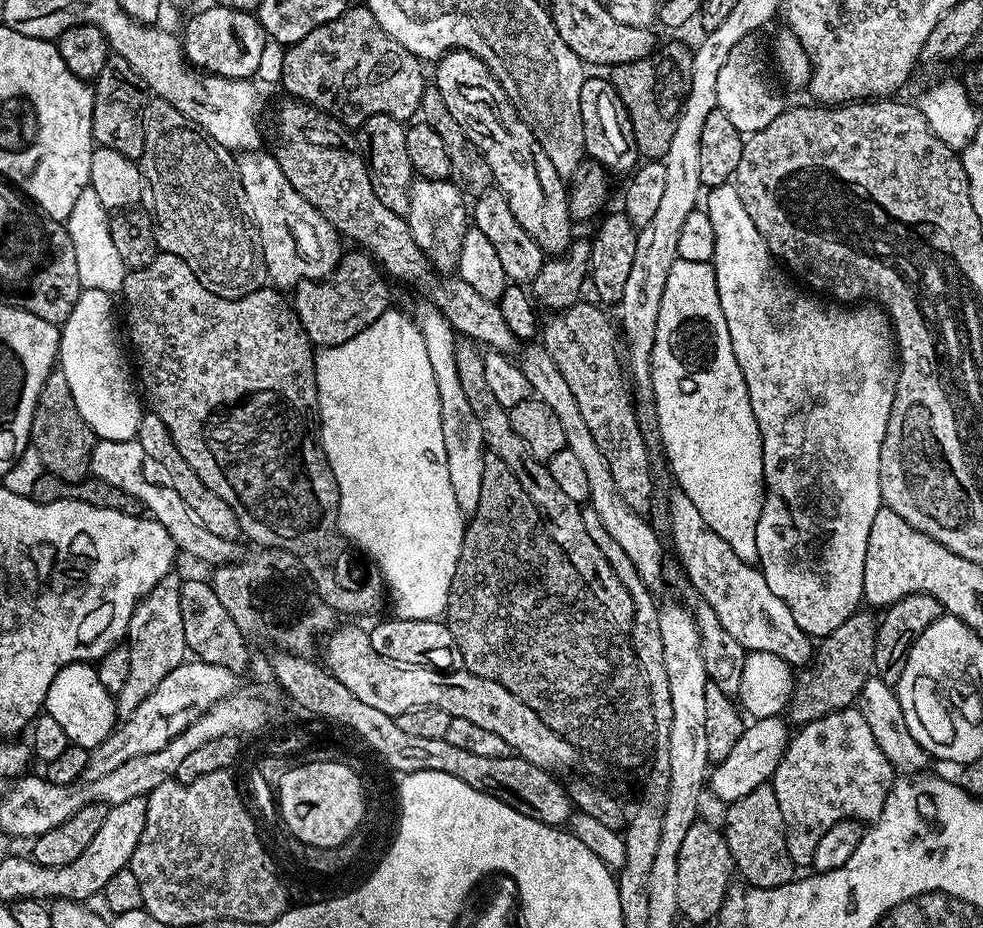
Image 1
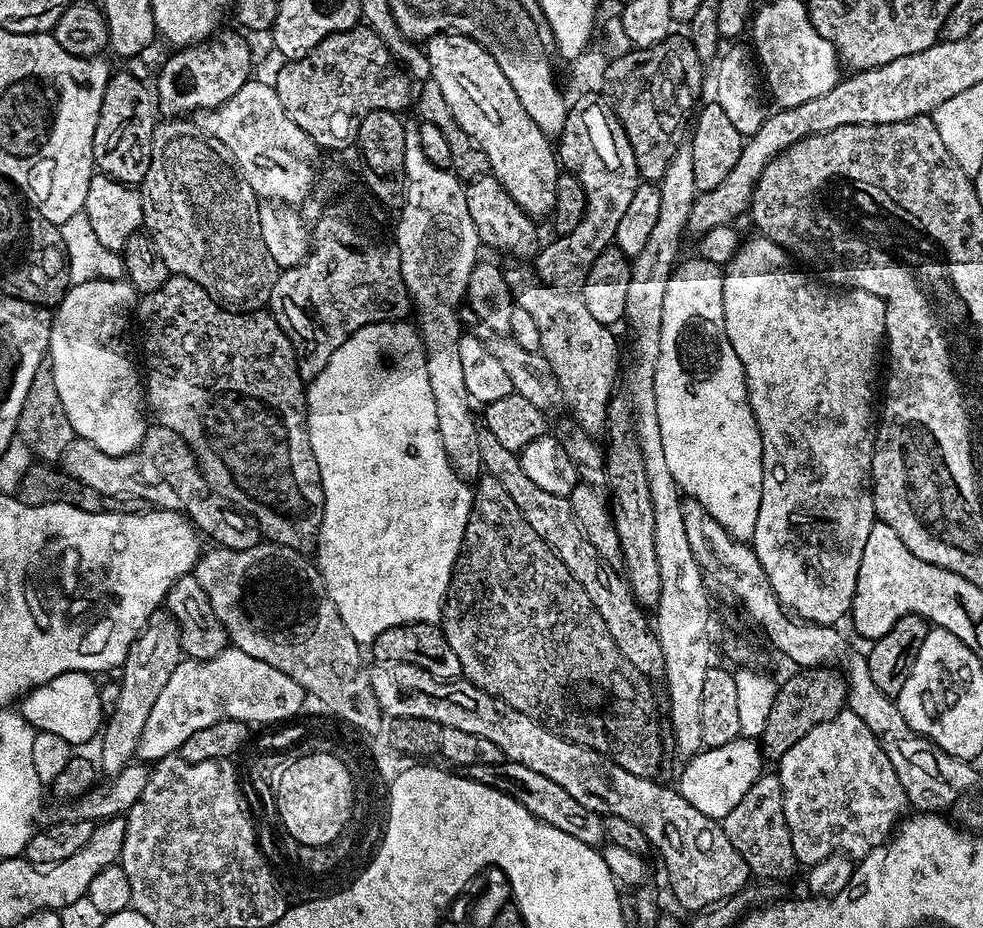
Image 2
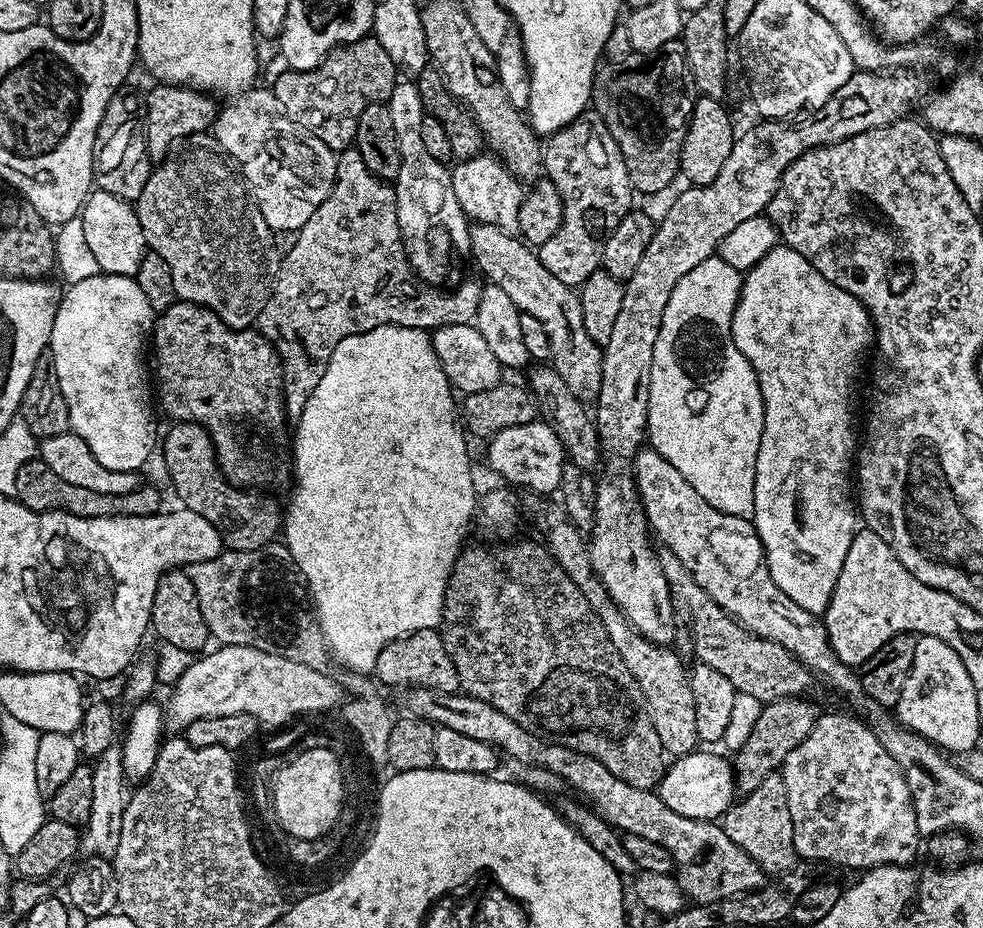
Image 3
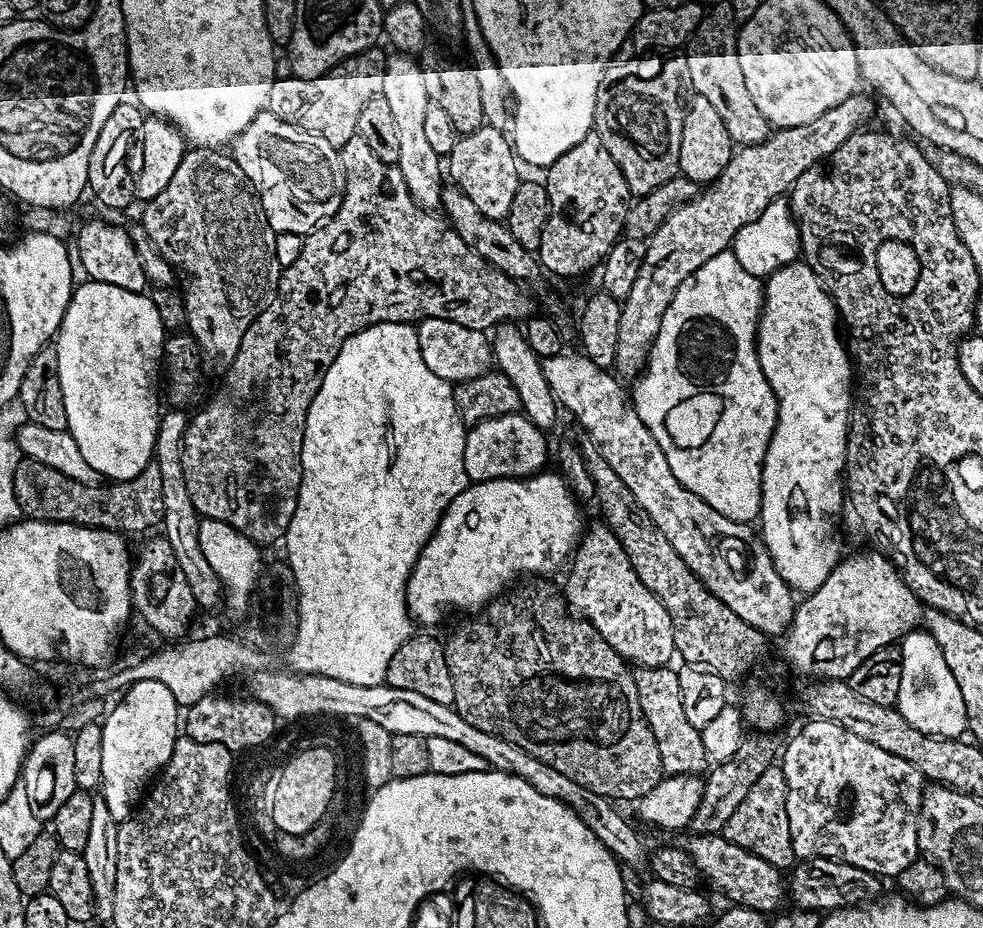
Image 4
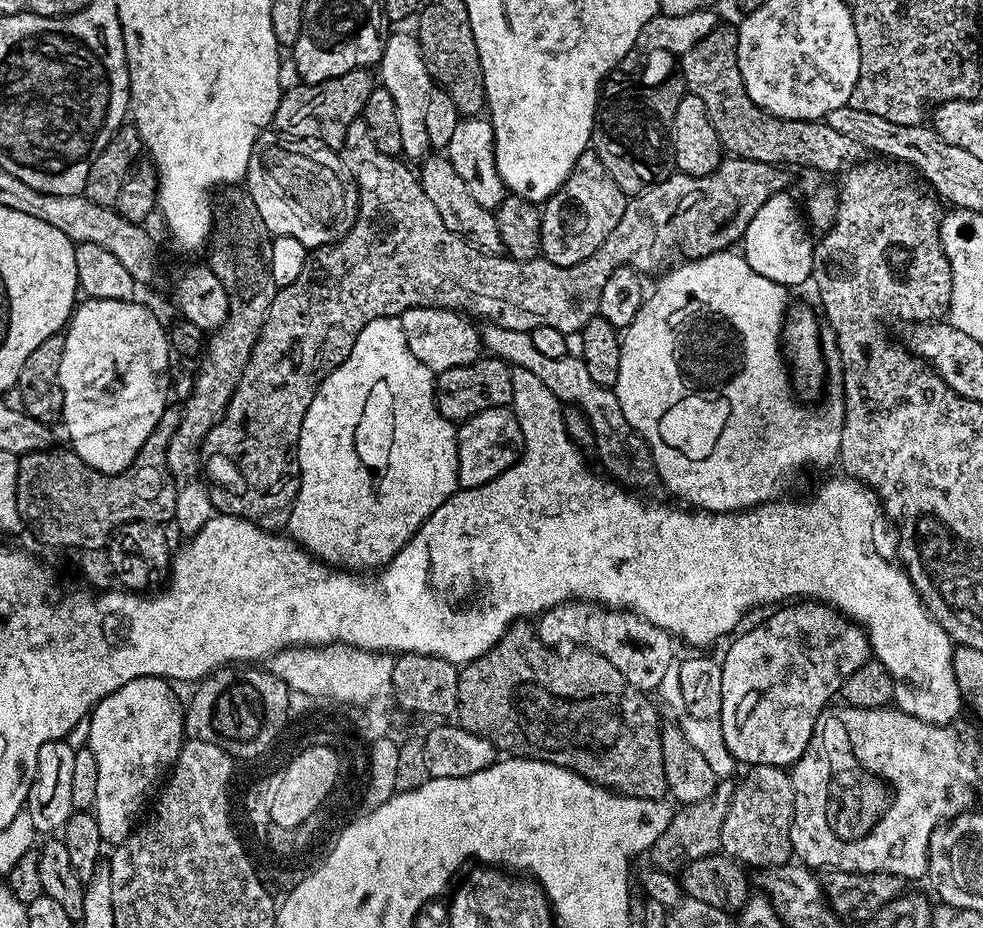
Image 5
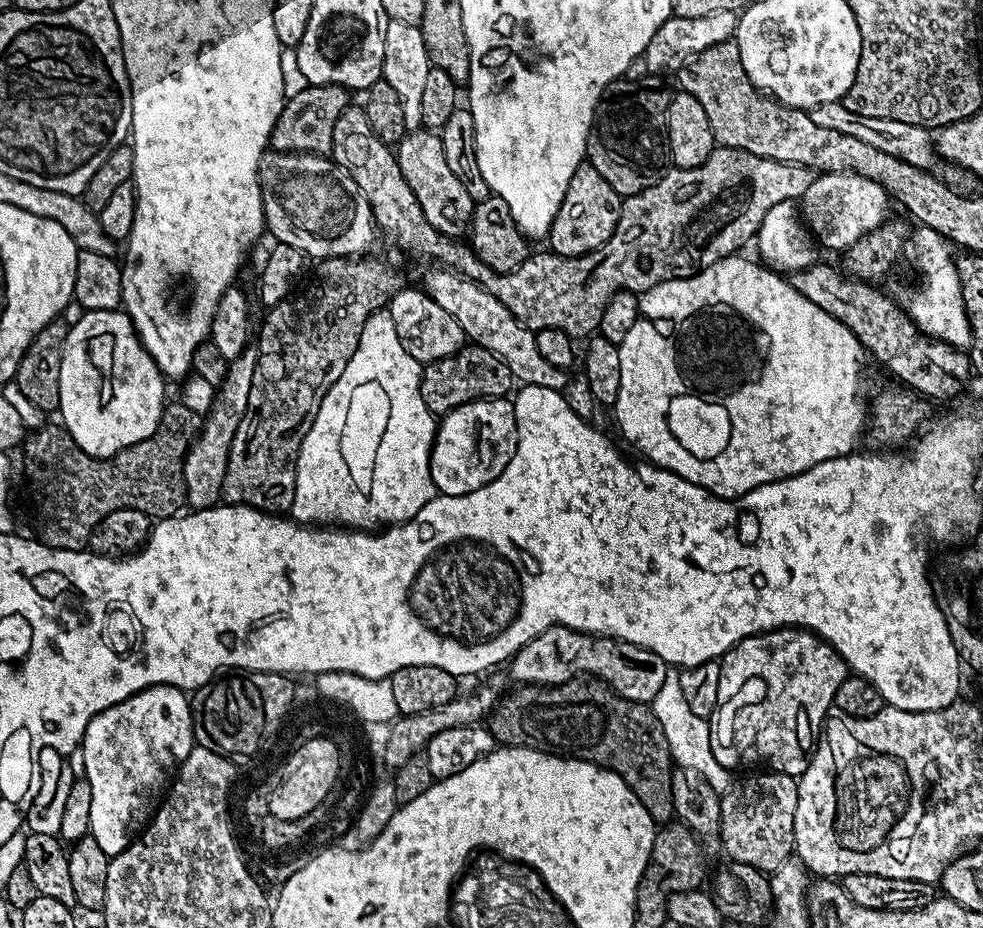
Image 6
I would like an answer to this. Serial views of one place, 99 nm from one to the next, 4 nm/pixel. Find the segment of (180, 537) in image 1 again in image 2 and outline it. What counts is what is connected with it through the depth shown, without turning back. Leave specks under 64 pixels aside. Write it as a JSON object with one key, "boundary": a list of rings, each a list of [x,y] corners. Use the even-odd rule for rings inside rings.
{"boundary":[[[77,438],[64,452],[62,467],[74,478],[78,478],[78,482],[86,482],[86,486],[94,486],[94,490],[107,496],[123,497],[127,492],[128,496],[146,498],[146,502],[157,509],[180,508],[178,494],[174,494],[174,486],[164,480],[158,466],[154,466],[154,462],[150,462],[150,458],[144,455],[143,451],[137,450],[125,456],[111,456],[94,446],[94,442]],[[124,488],[128,490],[124,492]]]}

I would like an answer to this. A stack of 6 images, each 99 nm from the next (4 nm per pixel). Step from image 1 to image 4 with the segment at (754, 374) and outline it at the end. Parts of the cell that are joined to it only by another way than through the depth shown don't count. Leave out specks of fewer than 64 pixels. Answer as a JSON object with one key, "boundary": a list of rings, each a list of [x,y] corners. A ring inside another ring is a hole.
{"boundary":[[[805,262],[787,264],[774,274],[770,274],[763,281],[764,305],[760,307],[760,325],[756,327],[756,357],[762,366],[762,374],[766,374],[766,382],[770,382],[770,390],[776,399],[776,425],[772,431],[770,442],[766,446],[766,454],[762,462],[762,482],[760,483],[760,514],[758,517],[758,532],[768,548],[770,558],[782,574],[782,578],[796,594],[807,594],[818,590],[822,582],[834,570],[834,566],[841,559],[840,544],[836,541],[836,519],[840,516],[840,507],[846,504],[846,481],[844,474],[845,448],[848,445],[848,422],[854,399],[854,371],[853,361],[849,357],[845,337],[842,335],[841,319],[837,313],[835,302],[824,288],[822,281],[816,276],[811,266]]]}

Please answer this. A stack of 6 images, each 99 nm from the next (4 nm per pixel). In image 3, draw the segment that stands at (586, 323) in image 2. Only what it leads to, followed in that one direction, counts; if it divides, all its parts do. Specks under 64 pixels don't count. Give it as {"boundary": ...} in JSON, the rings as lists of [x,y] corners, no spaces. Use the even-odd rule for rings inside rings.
{"boundary":[[[473,223],[470,227],[470,248],[471,259],[476,259],[480,267],[479,275],[488,276],[484,277],[487,283],[505,292],[518,311],[534,314],[534,318],[542,322],[550,338],[550,367],[559,374],[562,382],[566,382],[566,386],[570,386],[574,398],[585,402],[595,401],[602,386],[604,349],[594,342],[594,338],[590,338],[590,334],[586,334],[577,289],[554,278],[554,274],[542,266],[539,255],[519,235],[498,230],[498,226]]]}

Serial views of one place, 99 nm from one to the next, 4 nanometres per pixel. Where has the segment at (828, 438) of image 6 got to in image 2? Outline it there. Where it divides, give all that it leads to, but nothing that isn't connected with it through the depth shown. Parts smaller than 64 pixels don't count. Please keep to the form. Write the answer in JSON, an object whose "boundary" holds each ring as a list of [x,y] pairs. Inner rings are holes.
{"boundary":[[[693,258],[677,263],[670,282],[666,286],[666,302],[662,302],[662,342],[658,354],[658,370],[654,374],[654,398],[658,398],[658,426],[662,426],[662,446],[666,449],[666,462],[670,464],[670,474],[685,497],[694,499],[718,522],[735,540],[751,541],[754,526],[758,526],[758,506],[762,498],[762,450],[764,443],[748,401],[748,380],[744,377],[742,362],[738,362],[738,354],[734,354],[734,346],[730,346],[730,338],[726,338],[724,329],[724,274],[721,265]]]}

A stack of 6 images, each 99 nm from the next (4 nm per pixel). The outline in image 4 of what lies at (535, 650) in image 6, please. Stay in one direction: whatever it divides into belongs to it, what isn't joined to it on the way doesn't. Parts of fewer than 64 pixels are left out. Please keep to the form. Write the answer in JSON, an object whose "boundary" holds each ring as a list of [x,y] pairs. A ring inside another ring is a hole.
{"boundary":[[[597,522],[589,528],[587,525],[570,557],[567,572],[568,581],[562,584],[562,595],[569,609],[577,617],[589,620],[594,630],[602,634],[602,638],[625,662],[641,668],[663,668],[671,661],[668,659],[676,656],[674,626],[670,622],[670,614],[666,614],[666,606],[662,606],[660,599],[638,578],[638,574],[632,569],[632,563],[628,561],[624,547],[607,524]]]}

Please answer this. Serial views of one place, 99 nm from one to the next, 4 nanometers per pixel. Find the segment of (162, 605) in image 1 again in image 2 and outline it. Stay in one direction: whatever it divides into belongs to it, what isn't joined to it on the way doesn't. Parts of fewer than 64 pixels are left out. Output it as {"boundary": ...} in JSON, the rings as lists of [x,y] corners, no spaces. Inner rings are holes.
{"boundary":[[[157,610],[146,622],[146,626],[137,634],[135,642],[130,646],[122,665],[121,674],[118,677],[120,693],[118,702],[114,706],[111,715],[103,721],[102,738],[104,741],[100,744],[100,760],[98,759],[98,768],[101,773],[105,772],[105,777],[111,778],[117,776],[124,768],[133,763],[136,753],[136,746],[139,743],[142,728],[146,723],[146,718],[150,715],[150,710],[157,701],[158,694],[165,687],[166,682],[170,679],[170,674],[174,673],[174,668],[178,666],[182,659],[182,649],[180,646],[180,631],[176,623],[173,622],[171,614],[167,610]]]}

